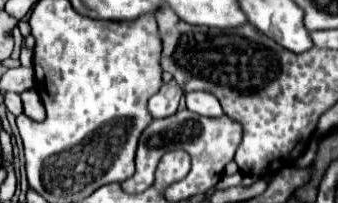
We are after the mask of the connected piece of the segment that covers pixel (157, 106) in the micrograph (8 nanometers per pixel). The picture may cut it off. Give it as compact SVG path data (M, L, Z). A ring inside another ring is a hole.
M169 82L169 84L163 84L161 90L149 98L149 104L147 104L147 110L149 114L153 116L153 120L161 120L165 116L173 116L177 112L177 104L179 104L179 98L181 98L181 88L177 86L177 82Z

